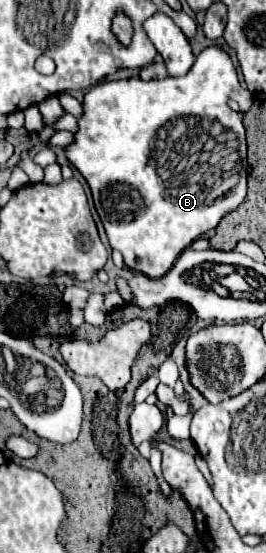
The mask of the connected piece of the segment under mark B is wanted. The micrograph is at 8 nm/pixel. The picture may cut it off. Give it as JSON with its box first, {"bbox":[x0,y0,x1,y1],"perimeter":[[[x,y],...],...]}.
{"bbox":[66,47,248,279],"perimeter":[[[208,47],[182,77],[106,81],[86,93],[84,115],[78,121],[80,129],[66,155],[92,189],[110,247],[122,253],[130,269],[154,279],[164,277],[194,239],[214,229],[226,213],[244,201],[248,175],[244,125],[242,117],[228,107],[230,93],[236,87],[240,83],[228,53],[218,47]]]}

